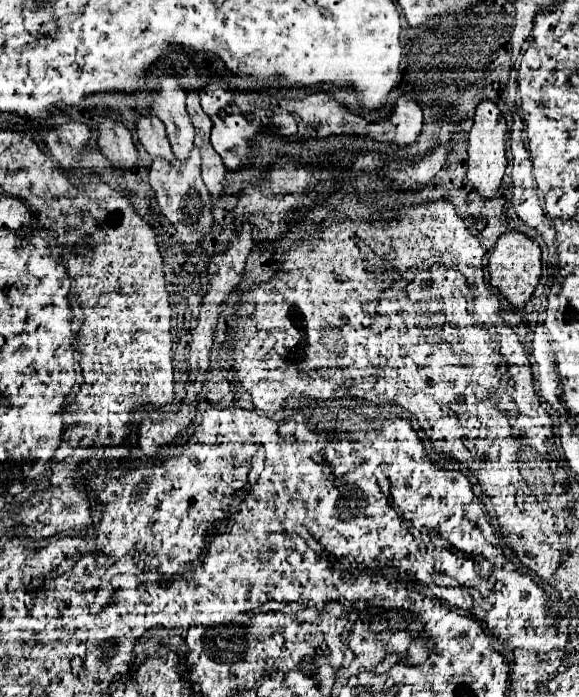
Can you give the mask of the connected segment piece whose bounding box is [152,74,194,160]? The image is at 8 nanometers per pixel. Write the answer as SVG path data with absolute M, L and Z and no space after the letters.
M162 76L160 90L152 92L154 114L164 122L168 142L178 160L186 160L194 146L194 126L186 112L186 94L178 86L176 76Z

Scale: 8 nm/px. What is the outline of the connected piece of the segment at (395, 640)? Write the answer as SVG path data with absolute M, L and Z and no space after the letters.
M407 630L397 631L391 634L386 643L386 648L391 650L392 653L397 653L396 655L398 655L399 659L403 659L413 640L414 634L412 632Z

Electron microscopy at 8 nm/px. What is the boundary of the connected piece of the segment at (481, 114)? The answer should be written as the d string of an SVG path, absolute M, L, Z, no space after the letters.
M480 102L474 116L474 126L468 136L468 160L466 160L466 178L472 188L484 198L494 198L502 186L502 176L506 170L506 120L500 114L494 102Z

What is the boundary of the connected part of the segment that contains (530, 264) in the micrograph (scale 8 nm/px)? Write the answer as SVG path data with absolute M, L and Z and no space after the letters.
M516 230L506 232L506 234L502 234L502 238L498 238L494 252L490 254L488 272L490 272L490 284L500 290L500 294L512 304L514 310L522 310L526 306L526 302L532 298L534 288L538 286L538 280L542 276L540 246Z

